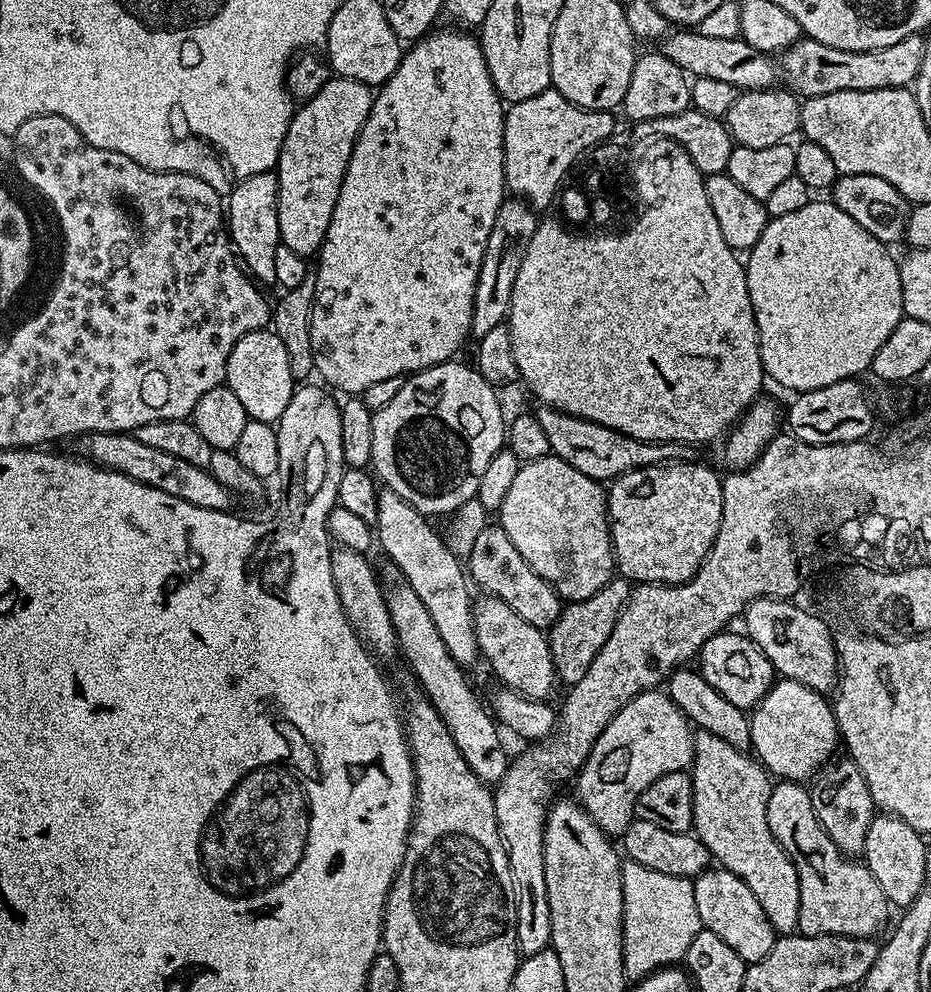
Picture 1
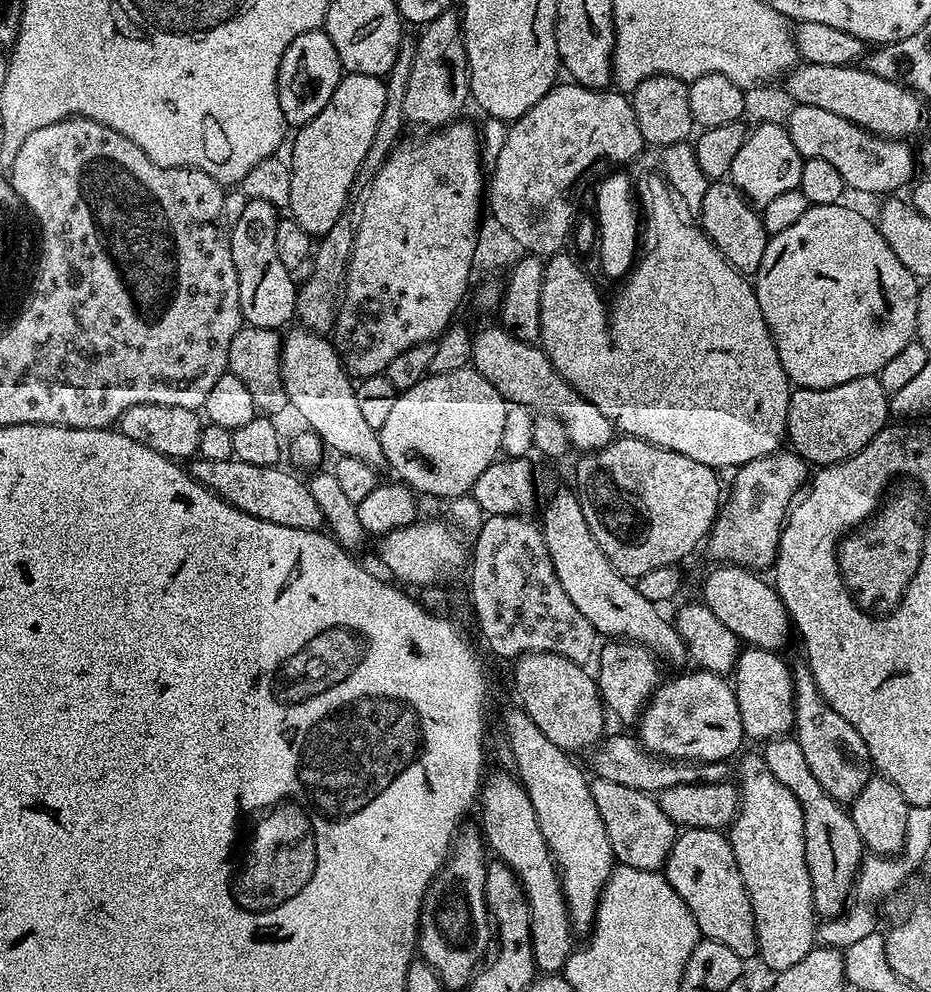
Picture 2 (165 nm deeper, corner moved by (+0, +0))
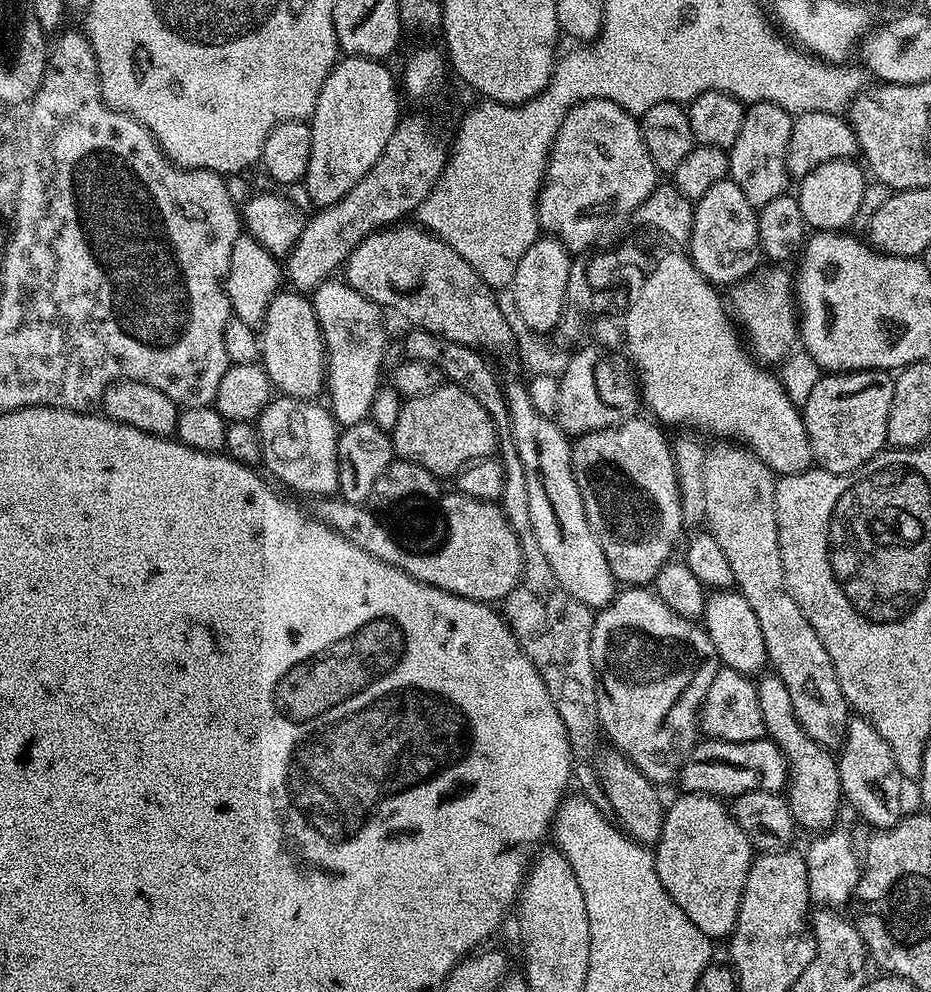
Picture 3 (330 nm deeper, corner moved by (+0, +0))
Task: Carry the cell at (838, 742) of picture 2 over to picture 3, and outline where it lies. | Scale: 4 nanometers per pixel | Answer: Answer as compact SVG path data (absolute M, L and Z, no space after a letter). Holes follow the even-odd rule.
M716 442L704 453L706 482L706 528L722 546L726 562L730 562L735 587L750 602L750 610L762 626L771 671L786 682L794 714L802 722L802 730L823 748L838 750L848 732L850 705L838 686L838 674L822 638L810 626L806 614L794 602L782 566L782 550L778 542L776 521L776 482L772 469L739 442Z

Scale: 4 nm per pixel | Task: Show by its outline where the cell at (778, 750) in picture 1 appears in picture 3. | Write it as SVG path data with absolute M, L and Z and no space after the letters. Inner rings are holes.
M739 590L713 591L704 601L702 627L710 642L714 642L714 650L718 650L718 658L723 667L738 670L749 678L759 677L769 667L762 626L758 626L758 618L754 610L750 610L750 602L746 602Z

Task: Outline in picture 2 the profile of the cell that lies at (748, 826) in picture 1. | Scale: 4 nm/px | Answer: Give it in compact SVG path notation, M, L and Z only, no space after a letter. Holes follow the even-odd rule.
M759 751L752 752L749 756L741 755L740 780L740 808L736 817L732 819L726 835L730 846L734 850L734 858L740 867L742 882L748 891L754 913L754 926L758 938L758 960L768 968L773 968L773 973L779 974L786 971L794 962L802 962L806 954L817 943L818 913L812 901L812 883L810 870L806 866L806 846L804 845L804 819L802 806L774 774L766 766L763 755Z

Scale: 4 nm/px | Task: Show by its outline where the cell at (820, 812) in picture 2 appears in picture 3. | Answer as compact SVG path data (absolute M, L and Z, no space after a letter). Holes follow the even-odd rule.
M764 674L756 684L758 704L762 706L762 718L767 739L775 742L784 752L788 760L788 782L786 799L792 816L801 829L809 828L810 833L820 834L837 823L842 807L840 775L836 769L838 760L829 749L823 748L806 730L802 730L802 722L794 714L794 702L790 702L790 690L786 690L786 682L775 674Z

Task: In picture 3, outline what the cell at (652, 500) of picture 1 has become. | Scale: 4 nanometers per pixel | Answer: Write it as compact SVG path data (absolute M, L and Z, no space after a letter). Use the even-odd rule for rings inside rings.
M633 418L627 420L625 424L616 424L613 428L603 428L588 432L585 436L575 437L572 446L572 473L578 482L578 490L582 494L582 506L586 510L586 518L590 522L590 530L598 538L598 546L602 546L602 554L606 554L606 562L610 562L612 576L624 586L648 586L653 583L662 570L662 566L673 559L676 543L680 540L680 527L685 527L686 521L682 518L682 502L680 501L680 491L678 490L678 478L674 470L674 458L672 457L672 445L669 437L663 436L661 425L651 419L640 420Z

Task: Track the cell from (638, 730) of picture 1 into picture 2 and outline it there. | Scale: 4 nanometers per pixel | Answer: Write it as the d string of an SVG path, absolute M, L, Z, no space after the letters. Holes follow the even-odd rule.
M703 670L695 671L689 676L680 676L669 684L668 681L661 683L660 687L653 692L651 700L645 704L640 714L638 740L648 751L669 760L698 760L702 764L719 760L731 761L731 756L735 757L741 751L739 748L746 743L736 689L729 681L727 684L724 676Z

